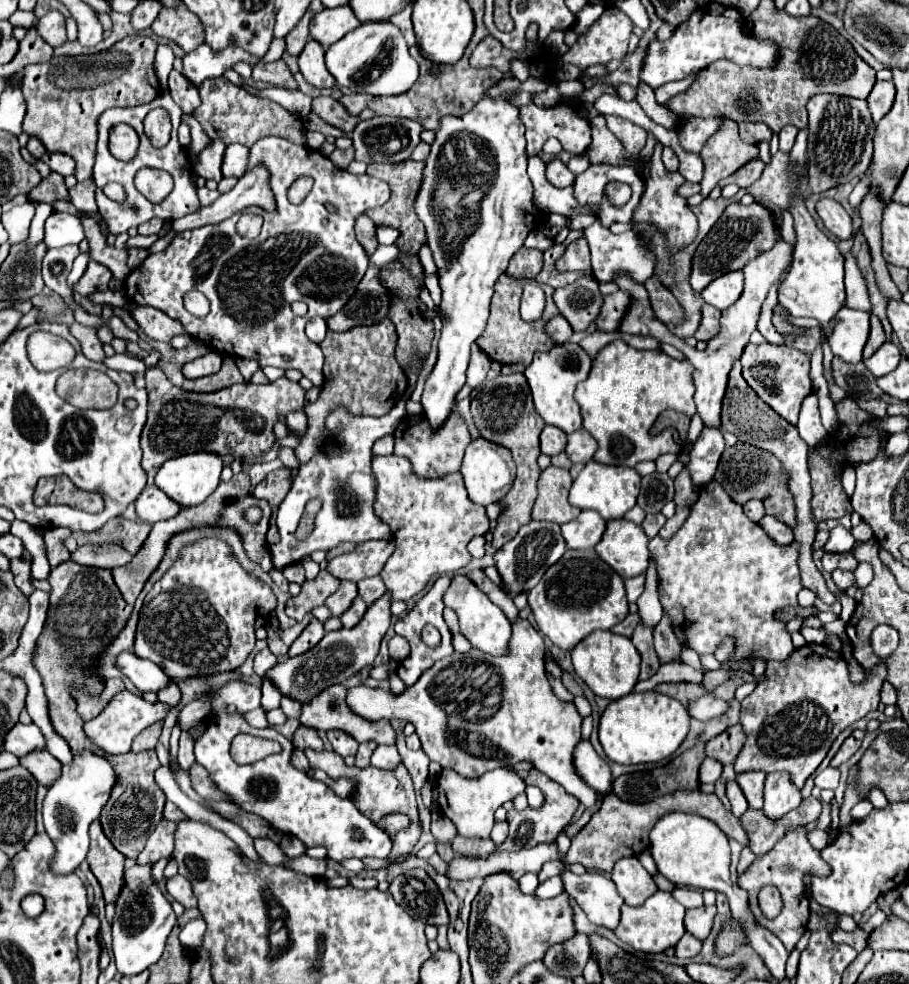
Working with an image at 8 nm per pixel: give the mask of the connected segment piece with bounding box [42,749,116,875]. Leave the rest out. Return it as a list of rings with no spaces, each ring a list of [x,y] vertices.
[[[90,749],[74,753],[72,761],[68,765],[62,765],[60,777],[48,787],[48,793],[44,797],[44,827],[50,839],[56,845],[56,859],[52,865],[52,871],[58,875],[72,873],[88,853],[88,827],[92,821],[100,817],[102,807],[106,805],[112,787],[116,783],[116,773],[110,761],[96,755]]]

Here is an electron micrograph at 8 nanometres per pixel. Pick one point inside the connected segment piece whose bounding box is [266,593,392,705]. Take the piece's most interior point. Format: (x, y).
(341, 654)

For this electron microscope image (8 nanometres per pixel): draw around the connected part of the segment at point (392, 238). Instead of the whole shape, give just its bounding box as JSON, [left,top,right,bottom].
[376,225,398,245]

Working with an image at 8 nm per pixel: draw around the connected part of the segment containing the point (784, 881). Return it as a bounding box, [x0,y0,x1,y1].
[738,827,830,951]

